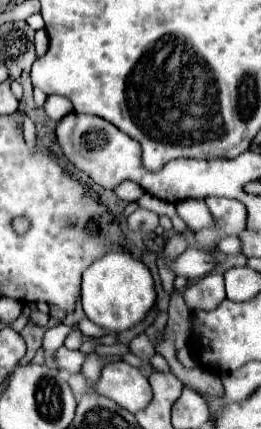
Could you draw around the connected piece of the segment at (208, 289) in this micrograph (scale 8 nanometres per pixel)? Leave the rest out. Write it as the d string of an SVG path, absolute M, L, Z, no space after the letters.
M213 272L203 276L199 282L187 286L183 292L185 304L191 312L199 310L213 310L225 300L225 288L223 288L223 274Z

